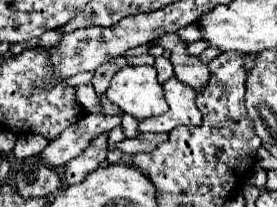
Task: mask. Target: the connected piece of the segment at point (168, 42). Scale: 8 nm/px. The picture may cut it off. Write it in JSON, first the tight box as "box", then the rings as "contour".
{"box":[154,35,209,91],"contour":[[[163,35],[154,42],[155,45],[161,45],[164,49],[171,51],[171,63],[175,69],[175,77],[199,91],[207,79],[209,79],[209,69],[205,63],[201,63],[197,57],[191,57],[185,53],[185,43],[179,41],[179,37],[173,35]]]}

